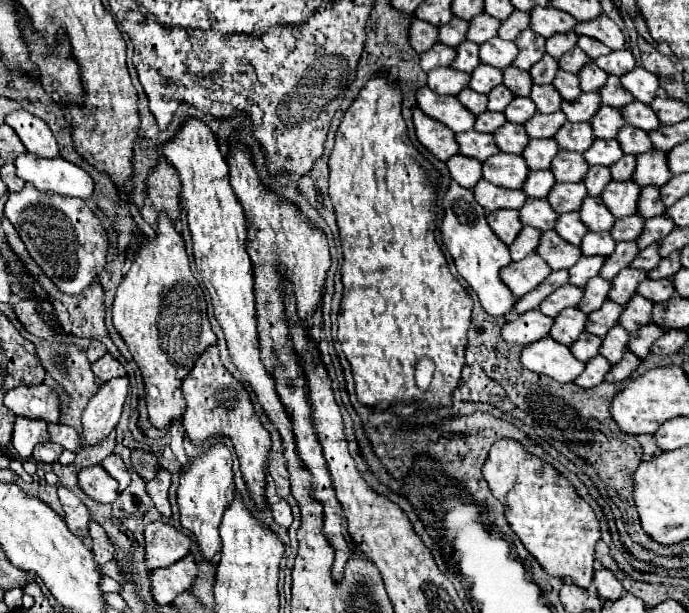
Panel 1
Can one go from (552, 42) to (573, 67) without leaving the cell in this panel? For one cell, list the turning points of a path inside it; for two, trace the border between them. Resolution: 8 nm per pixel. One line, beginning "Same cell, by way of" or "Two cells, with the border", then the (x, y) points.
Two cells, with the border (558, 60), (567, 51), (570, 51), (571, 49), (574, 49), (577, 46)

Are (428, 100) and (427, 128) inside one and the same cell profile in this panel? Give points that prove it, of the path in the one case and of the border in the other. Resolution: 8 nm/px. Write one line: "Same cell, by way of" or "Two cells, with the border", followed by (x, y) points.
Two cells, with the border (418, 108), (421, 108), (430, 118), (436, 119), (438, 122), (441, 122), (443, 123), (443, 125), (449, 127), (449, 129), (453, 130), (456, 134)

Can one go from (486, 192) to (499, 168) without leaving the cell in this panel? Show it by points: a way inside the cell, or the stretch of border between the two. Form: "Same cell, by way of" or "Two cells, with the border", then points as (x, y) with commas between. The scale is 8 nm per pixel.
Two cells, with the border (482, 178), (489, 181), (489, 183), (493, 183), (493, 185), (498, 185), (499, 187), (523, 190)

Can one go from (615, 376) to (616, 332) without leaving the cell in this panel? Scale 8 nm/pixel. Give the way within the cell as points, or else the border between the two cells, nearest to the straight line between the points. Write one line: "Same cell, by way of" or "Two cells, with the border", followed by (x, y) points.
Two cells, with the border (612, 366), (619, 363), (619, 361), (621, 361), (621, 359), (623, 358), (623, 355), (628, 350)

